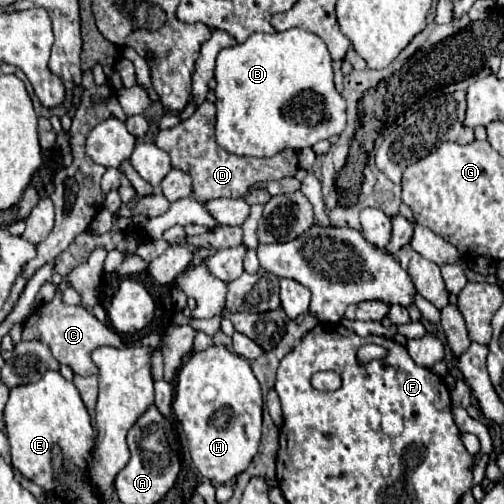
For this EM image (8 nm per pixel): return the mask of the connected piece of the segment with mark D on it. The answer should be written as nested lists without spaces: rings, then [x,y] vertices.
[[[204,102],[196,112],[180,122],[176,128],[166,128],[158,132],[158,148],[166,150],[172,166],[188,172],[192,176],[192,190],[198,202],[208,202],[212,198],[242,198],[250,186],[268,180],[282,180],[294,176],[298,170],[298,158],[294,150],[284,150],[272,158],[248,158],[236,156],[220,148],[214,140],[214,114],[216,108],[210,102]]]

